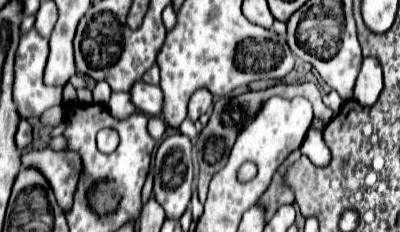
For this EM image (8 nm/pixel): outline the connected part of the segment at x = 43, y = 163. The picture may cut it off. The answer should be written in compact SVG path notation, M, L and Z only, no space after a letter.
M29 151L21 155L21 161L23 167L37 167L49 179L49 185L65 211L73 207L73 195L83 173L83 161L75 151Z

